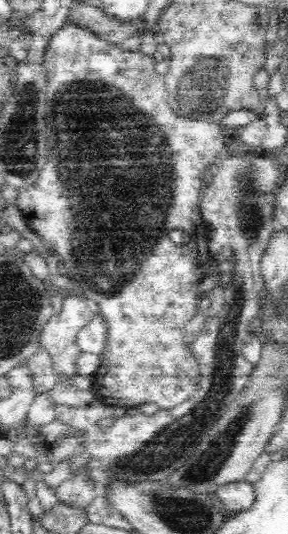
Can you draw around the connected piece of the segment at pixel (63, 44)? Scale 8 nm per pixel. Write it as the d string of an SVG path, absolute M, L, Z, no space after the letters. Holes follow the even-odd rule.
M67 21L63 29L59 29L49 47L45 51L44 67L47 71L46 85L46 136L49 153L47 163L35 185L29 189L19 189L16 193L16 204L29 228L39 235L42 248L55 250L55 253L67 263L67 269L73 273L73 281L79 283L86 299L92 299L99 305L99 318L106 328L105 349L100 353L97 371L92 375L91 389L95 398L105 405L111 405L118 410L138 407L145 403L155 403L160 410L174 409L196 397L201 389L201 368L199 362L192 356L187 347L185 327L199 313L198 284L209 270L210 252L208 250L208 227L200 212L200 195L204 188L207 175L220 159L227 146L227 139L220 124L212 121L193 120L178 115L167 103L165 81L163 75L156 73L156 62L151 55L141 51L123 50L119 44L111 44L95 37L90 31L79 29ZM181 229L188 233L190 241L177 245L169 233Z

